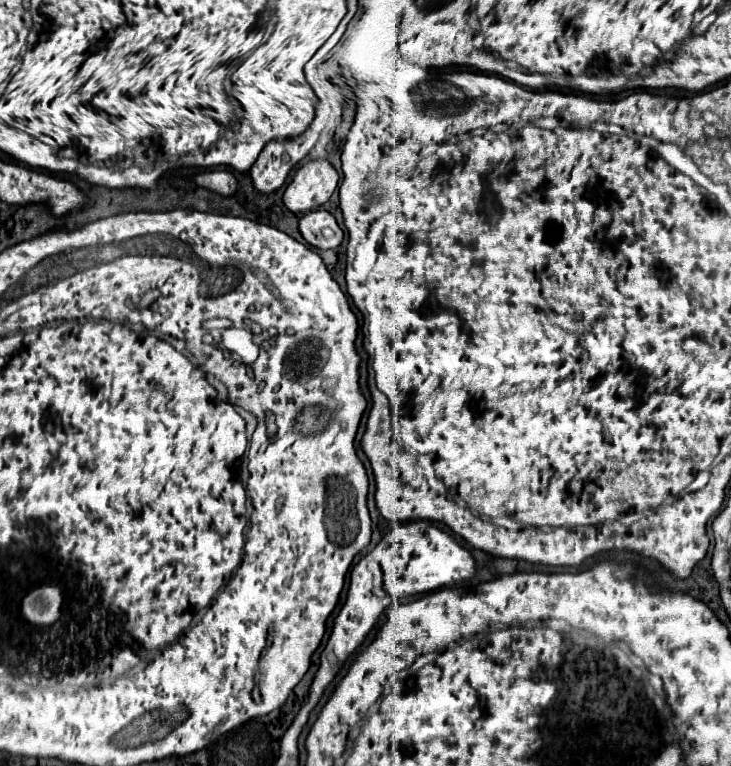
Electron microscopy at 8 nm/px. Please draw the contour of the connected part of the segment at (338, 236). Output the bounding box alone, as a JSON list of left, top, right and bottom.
[298,209,342,249]

